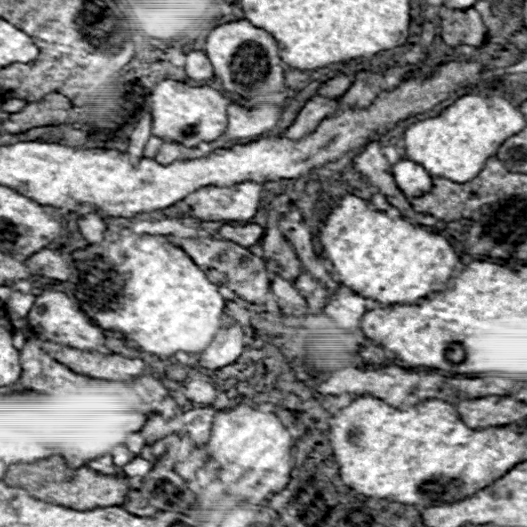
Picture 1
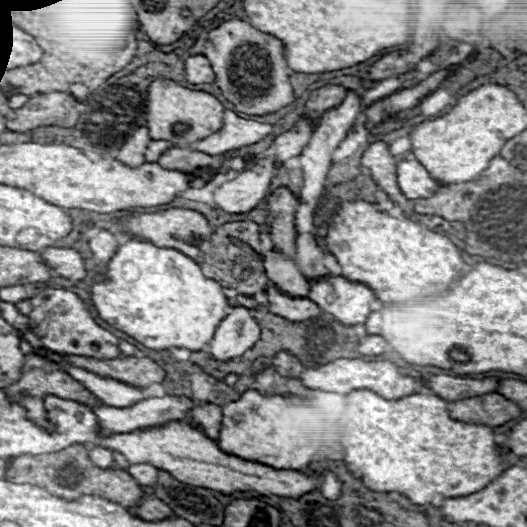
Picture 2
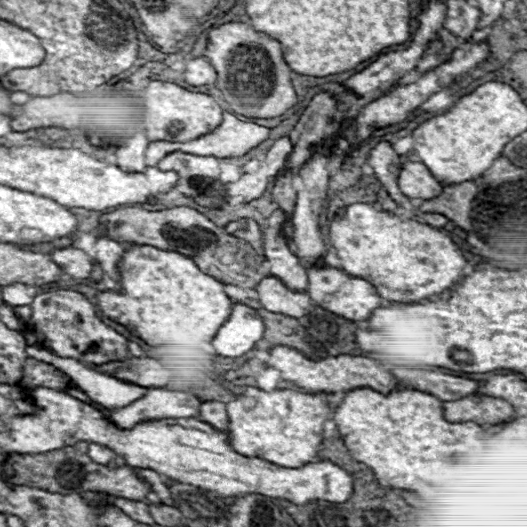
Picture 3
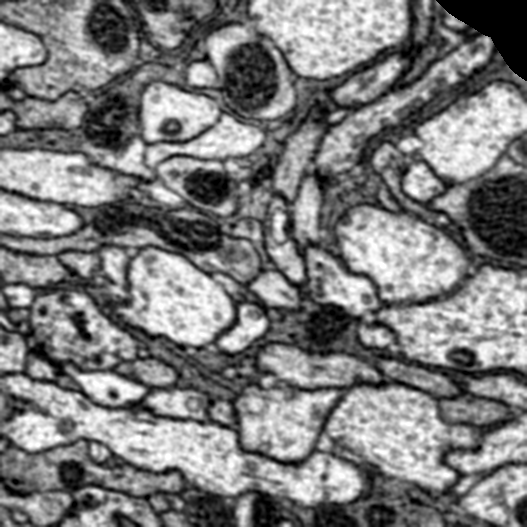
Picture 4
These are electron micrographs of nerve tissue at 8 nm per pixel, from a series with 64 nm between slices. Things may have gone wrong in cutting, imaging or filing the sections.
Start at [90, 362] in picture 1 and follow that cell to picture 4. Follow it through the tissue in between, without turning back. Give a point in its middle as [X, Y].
[152, 373]

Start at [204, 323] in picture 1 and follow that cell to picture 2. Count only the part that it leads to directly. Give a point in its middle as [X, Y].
[161, 298]

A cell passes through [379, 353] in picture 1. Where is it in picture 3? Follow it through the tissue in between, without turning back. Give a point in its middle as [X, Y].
[369, 341]

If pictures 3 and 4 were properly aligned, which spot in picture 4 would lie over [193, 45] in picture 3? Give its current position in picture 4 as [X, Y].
[193, 45]

